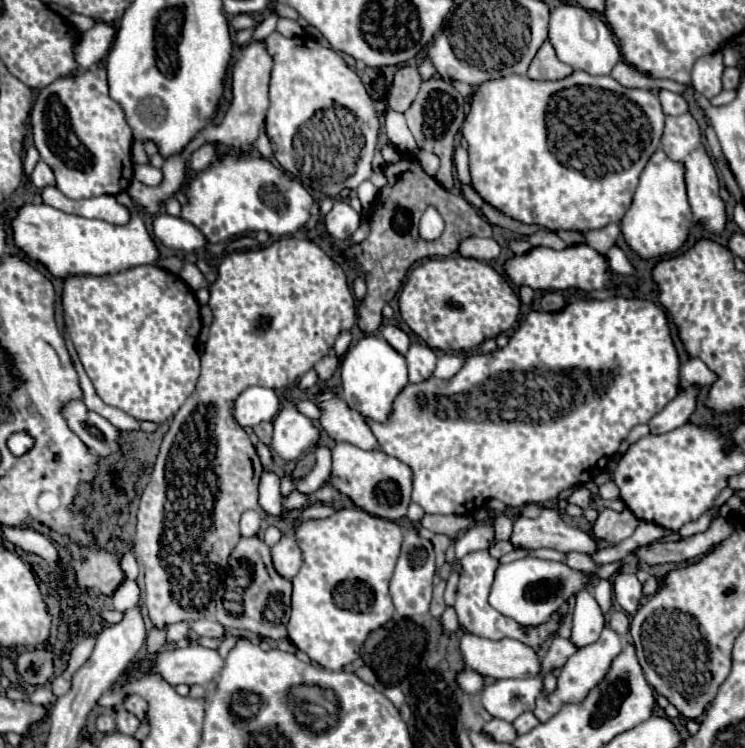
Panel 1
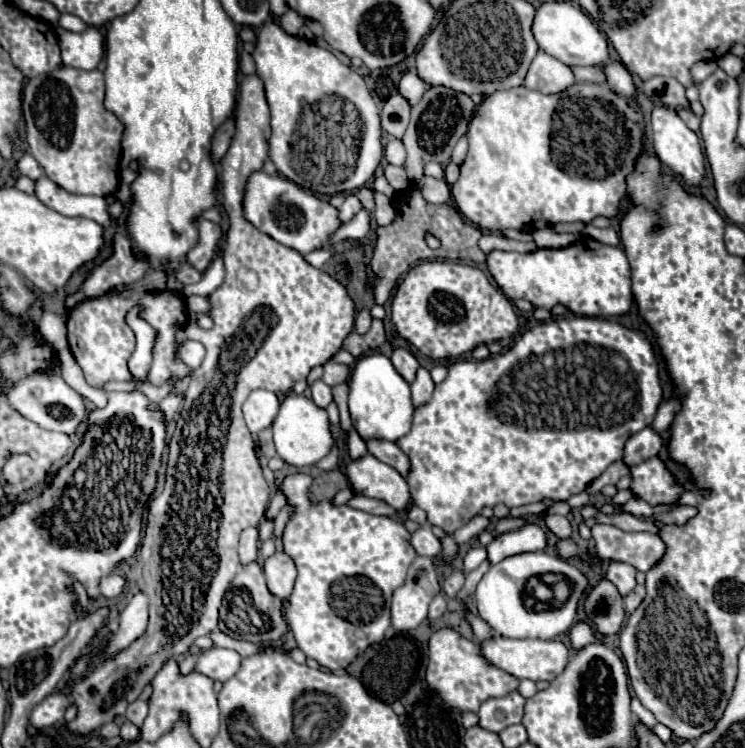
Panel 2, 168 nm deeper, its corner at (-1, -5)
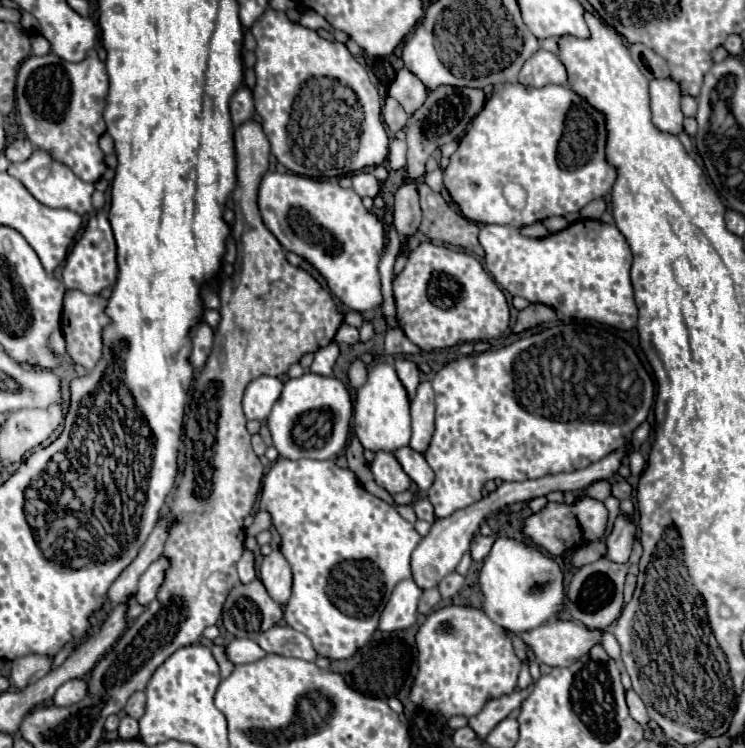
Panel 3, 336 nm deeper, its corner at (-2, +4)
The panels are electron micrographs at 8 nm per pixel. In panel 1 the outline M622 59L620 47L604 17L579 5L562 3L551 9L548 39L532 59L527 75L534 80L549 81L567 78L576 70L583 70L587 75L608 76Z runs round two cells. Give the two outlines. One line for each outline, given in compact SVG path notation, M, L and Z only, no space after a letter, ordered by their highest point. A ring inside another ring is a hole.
M562 3L557 8L551 9L548 39L561 62L569 64L574 71L583 70L583 72L587 72L587 75L611 75L614 66L623 59L611 27L604 17L585 10L579 5Z
M546 39L544 45L540 46L537 54L532 59L527 75L534 80L554 81L567 78L574 72L569 64L564 64L557 58L554 46L552 46L549 39Z

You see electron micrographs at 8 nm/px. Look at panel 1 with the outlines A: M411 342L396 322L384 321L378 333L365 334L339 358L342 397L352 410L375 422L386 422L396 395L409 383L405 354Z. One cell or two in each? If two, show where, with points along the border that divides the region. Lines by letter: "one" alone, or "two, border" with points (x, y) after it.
A: two, border (377, 333), (391, 345), (404, 355)

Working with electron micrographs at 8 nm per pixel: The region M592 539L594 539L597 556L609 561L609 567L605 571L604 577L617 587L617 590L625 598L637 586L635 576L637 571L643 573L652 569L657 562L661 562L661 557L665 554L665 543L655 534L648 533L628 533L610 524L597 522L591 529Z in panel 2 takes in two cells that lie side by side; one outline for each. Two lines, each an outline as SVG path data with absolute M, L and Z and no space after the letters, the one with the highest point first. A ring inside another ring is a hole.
M599 522L591 532L598 557L629 563L643 573L661 562L665 554L665 543L655 534L628 533Z
M611 560L609 561L609 567L607 567L604 577L609 579L625 598L638 585L635 581L637 571L638 569L635 569L629 563Z

